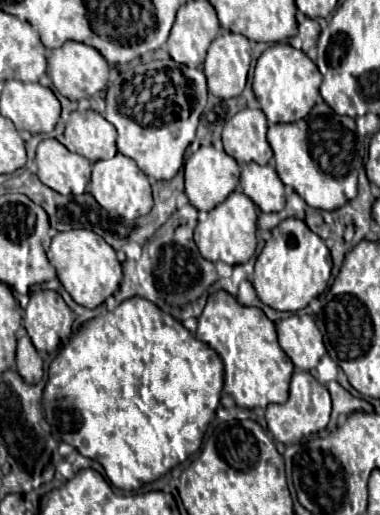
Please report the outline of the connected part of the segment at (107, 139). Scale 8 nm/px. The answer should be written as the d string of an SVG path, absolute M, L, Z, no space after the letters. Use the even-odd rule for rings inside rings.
M73 111L67 127L65 139L69 139L75 147L75 153L83 155L91 163L109 159L117 153L115 127L97 111Z

